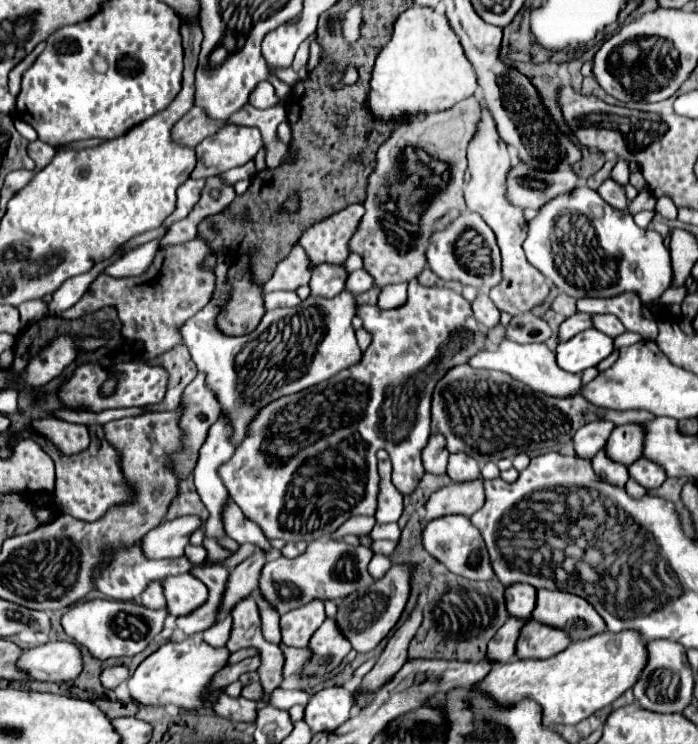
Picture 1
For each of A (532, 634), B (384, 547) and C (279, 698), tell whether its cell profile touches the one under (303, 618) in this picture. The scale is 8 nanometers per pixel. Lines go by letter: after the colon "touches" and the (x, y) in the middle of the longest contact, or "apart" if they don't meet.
A: apart
B: apart
C: apart

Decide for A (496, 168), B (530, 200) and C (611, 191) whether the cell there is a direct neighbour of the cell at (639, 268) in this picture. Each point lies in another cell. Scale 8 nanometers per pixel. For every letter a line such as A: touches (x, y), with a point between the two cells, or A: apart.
A: touches (529, 261)
B: touches (559, 195)
C: touches (608, 203)

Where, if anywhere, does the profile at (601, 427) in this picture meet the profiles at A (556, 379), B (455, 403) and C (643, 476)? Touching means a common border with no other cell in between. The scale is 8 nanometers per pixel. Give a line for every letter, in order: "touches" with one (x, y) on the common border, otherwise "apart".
A: apart
B: touches (588, 422)
C: apart

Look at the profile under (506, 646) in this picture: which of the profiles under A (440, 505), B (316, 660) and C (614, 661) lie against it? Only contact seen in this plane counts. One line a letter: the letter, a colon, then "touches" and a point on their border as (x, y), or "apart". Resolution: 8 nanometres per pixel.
A: apart
B: apart
C: touches (505, 662)

